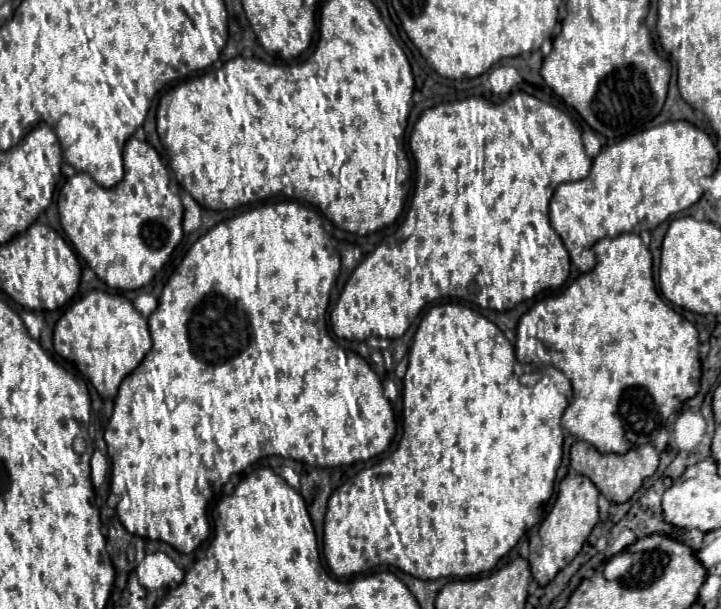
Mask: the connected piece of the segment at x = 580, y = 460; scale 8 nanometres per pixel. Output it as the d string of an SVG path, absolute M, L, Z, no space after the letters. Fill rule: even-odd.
M577 440L571 446L571 468L579 474L585 474L593 480L593 484L599 488L601 494L607 496L611 502L627 502L643 484L645 478L649 478L659 466L659 452L653 444L643 444L631 448L627 454L603 454L597 448L593 448L589 442Z

